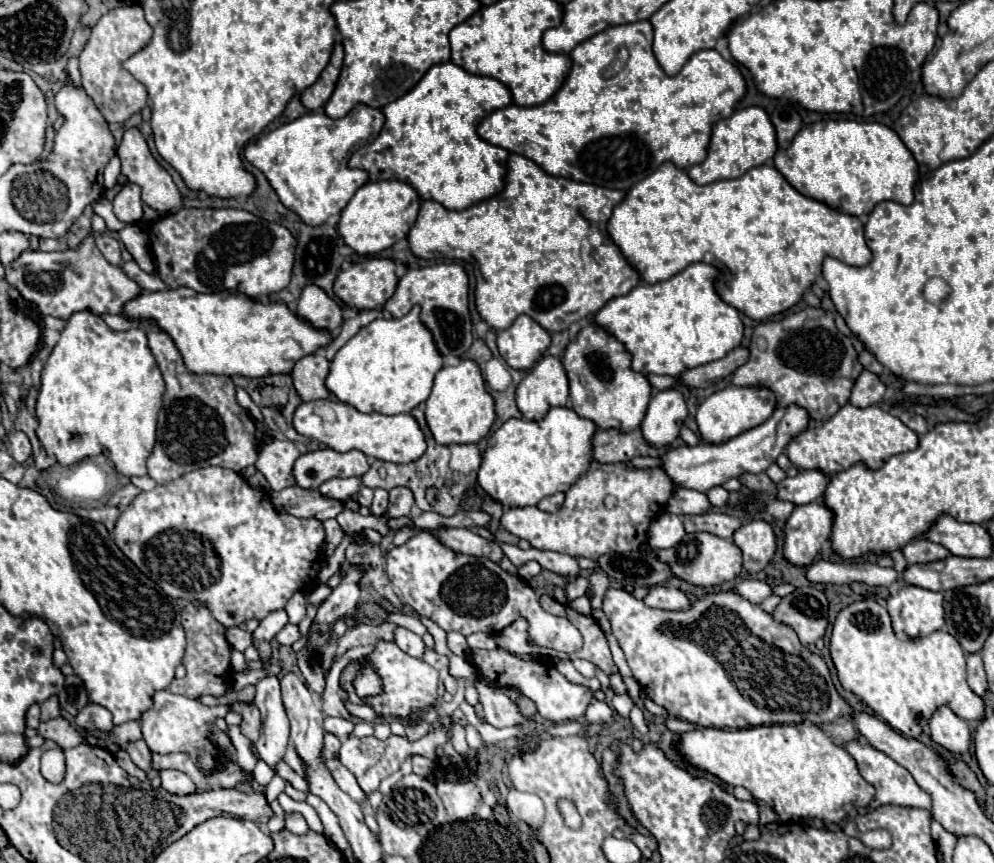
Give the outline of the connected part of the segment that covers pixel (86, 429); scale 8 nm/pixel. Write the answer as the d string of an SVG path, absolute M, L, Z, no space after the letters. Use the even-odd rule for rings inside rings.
M76 312L68 318L68 324L42 370L42 388L36 402L36 416L40 422L36 436L46 454L54 456L62 466L70 466L86 456L104 452L114 462L118 474L128 478L146 476L146 460L156 442L162 396L164 380L142 328L114 332L96 314Z

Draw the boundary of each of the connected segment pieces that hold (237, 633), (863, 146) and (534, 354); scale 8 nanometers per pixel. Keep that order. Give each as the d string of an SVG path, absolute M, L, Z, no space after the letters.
M228 628L226 630L226 640L234 650L246 650L252 644L252 634L246 628Z
M826 120L804 126L792 140L792 146L778 150L774 156L774 168L804 196L814 198L832 210L850 216L866 216L878 202L892 200L908 206L914 200L914 182L918 178L918 164L910 150L900 142L898 134L878 122L854 122L854 120Z
M522 314L508 330L498 332L498 352L516 370L532 368L548 350L550 334L530 316Z

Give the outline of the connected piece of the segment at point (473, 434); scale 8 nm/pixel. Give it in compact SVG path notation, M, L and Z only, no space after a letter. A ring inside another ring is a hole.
M462 360L458 366L446 366L436 374L432 392L426 400L424 416L434 440L442 446L476 444L490 432L496 418L494 400L486 392L484 378L474 360Z

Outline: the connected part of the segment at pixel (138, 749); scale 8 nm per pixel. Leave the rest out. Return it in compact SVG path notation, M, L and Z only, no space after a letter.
M138 740L138 742L128 744L126 750L128 750L132 762L134 762L138 768L142 768L144 772L150 772L150 770L152 770L152 758L150 758L152 752L148 750L148 746L146 746L144 740Z

